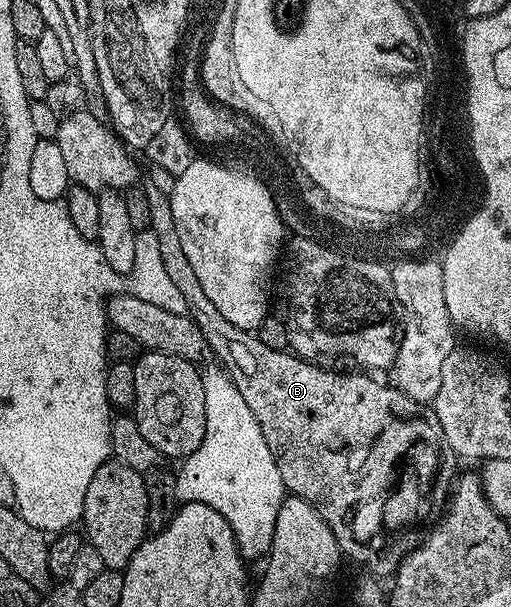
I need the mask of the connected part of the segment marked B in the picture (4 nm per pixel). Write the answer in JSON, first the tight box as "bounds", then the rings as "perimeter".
{"bounds":[140,176,460,577],"perimeter":[[[145,176],[141,177],[140,187],[148,198],[148,205],[151,211],[149,231],[153,232],[156,238],[160,266],[167,272],[168,278],[172,278],[172,283],[176,285],[176,290],[180,290],[180,294],[184,294],[186,312],[204,334],[209,351],[211,353],[214,351],[218,355],[218,360],[222,363],[219,365],[230,375],[232,382],[236,382],[236,390],[240,390],[240,394],[244,394],[244,402],[248,402],[248,410],[252,410],[256,422],[260,422],[262,433],[268,442],[268,450],[272,450],[272,458],[280,470],[282,485],[286,488],[287,493],[301,496],[302,499],[307,500],[322,515],[324,522],[332,530],[339,549],[345,555],[347,552],[356,563],[367,564],[372,571],[389,577],[398,571],[398,565],[402,563],[404,552],[403,549],[400,550],[398,547],[401,546],[402,539],[405,538],[410,524],[416,523],[417,520],[426,520],[429,516],[435,515],[434,517],[437,517],[445,509],[450,499],[454,481],[460,472],[460,467],[458,468],[460,457],[457,452],[452,450],[452,446],[448,446],[448,438],[444,438],[444,426],[440,426],[440,418],[436,418],[433,407],[408,398],[408,394],[404,394],[400,389],[394,387],[393,383],[386,382],[386,384],[381,384],[380,381],[373,380],[370,377],[373,375],[367,374],[362,370],[354,370],[358,372],[325,372],[324,369],[318,368],[322,366],[309,360],[303,360],[301,356],[295,356],[293,351],[281,352],[280,350],[272,350],[272,346],[264,346],[264,342],[260,342],[254,332],[245,332],[236,326],[232,326],[232,322],[228,322],[228,318],[224,318],[224,314],[220,314],[220,310],[216,310],[216,306],[212,306],[211,300],[208,299],[208,294],[204,294],[200,281],[196,279],[196,273],[192,270],[192,265],[190,265],[188,257],[184,254],[184,245],[180,243],[180,233],[176,230],[176,218],[172,218],[172,206],[170,205],[169,195],[164,191],[164,188],[162,192],[161,186],[152,177]]]}

